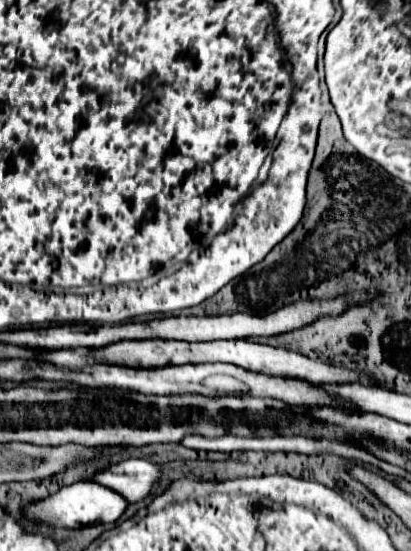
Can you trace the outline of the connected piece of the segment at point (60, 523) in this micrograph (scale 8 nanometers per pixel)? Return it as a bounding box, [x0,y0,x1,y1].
[25,482,129,528]

